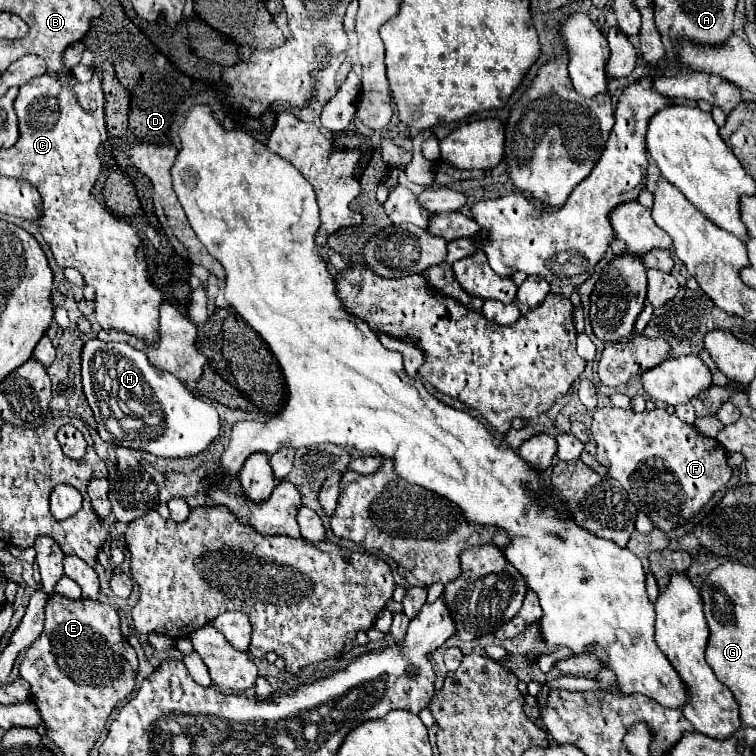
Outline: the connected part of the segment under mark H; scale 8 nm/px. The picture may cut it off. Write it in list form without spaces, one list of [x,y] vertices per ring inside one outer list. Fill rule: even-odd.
[[[89,339],[83,347],[81,375],[83,375],[85,397],[91,405],[95,421],[97,421],[97,431],[99,431],[101,439],[105,439],[113,445],[139,449],[139,451],[151,453],[155,457],[165,457],[165,459],[179,459],[179,457],[183,459],[183,457],[193,457],[193,455],[205,451],[221,431],[219,413],[213,405],[195,397],[171,373],[153,367],[149,363],[147,355],[143,355],[143,351],[137,351],[127,343],[115,343],[115,341],[105,343],[99,339]],[[123,405],[129,407],[129,411],[127,411],[129,415],[123,413]]]

